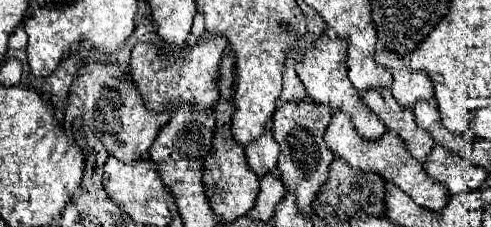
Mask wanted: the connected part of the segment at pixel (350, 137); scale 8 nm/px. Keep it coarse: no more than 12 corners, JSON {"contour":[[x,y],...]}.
{"contour":[[343,111],[325,145],[363,173],[377,173],[419,207],[437,211],[449,193],[399,135],[365,141]]}

